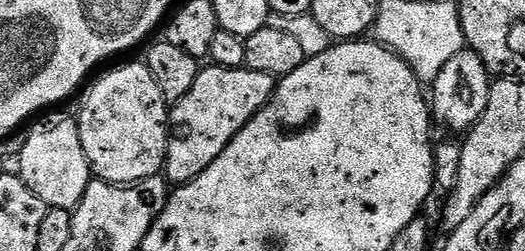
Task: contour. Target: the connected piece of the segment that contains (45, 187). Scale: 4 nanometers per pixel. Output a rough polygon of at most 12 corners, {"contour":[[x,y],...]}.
{"contour":[[72,117],[28,131],[19,165],[54,210],[91,181]]}

